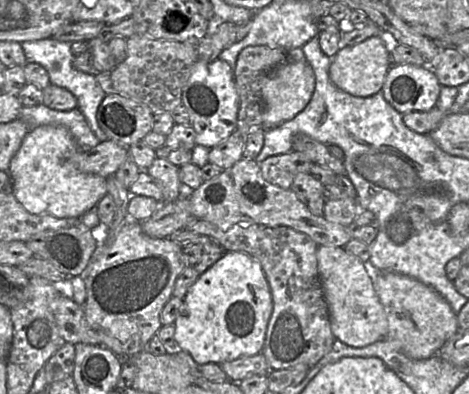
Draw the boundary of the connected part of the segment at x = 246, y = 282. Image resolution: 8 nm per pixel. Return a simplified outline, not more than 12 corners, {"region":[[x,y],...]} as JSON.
{"region":[[226,251],[188,289],[174,338],[198,364],[263,351],[272,294]]}

